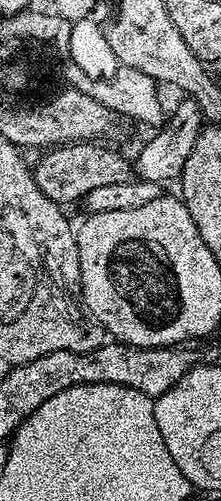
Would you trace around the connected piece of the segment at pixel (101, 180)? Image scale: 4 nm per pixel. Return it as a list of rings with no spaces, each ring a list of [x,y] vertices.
[[[75,141],[72,145],[57,145],[45,152],[44,157],[34,165],[34,176],[38,191],[46,195],[55,205],[69,207],[79,202],[97,187],[107,187],[113,183],[126,183],[133,180],[134,165],[116,149],[107,149],[107,144]]]

